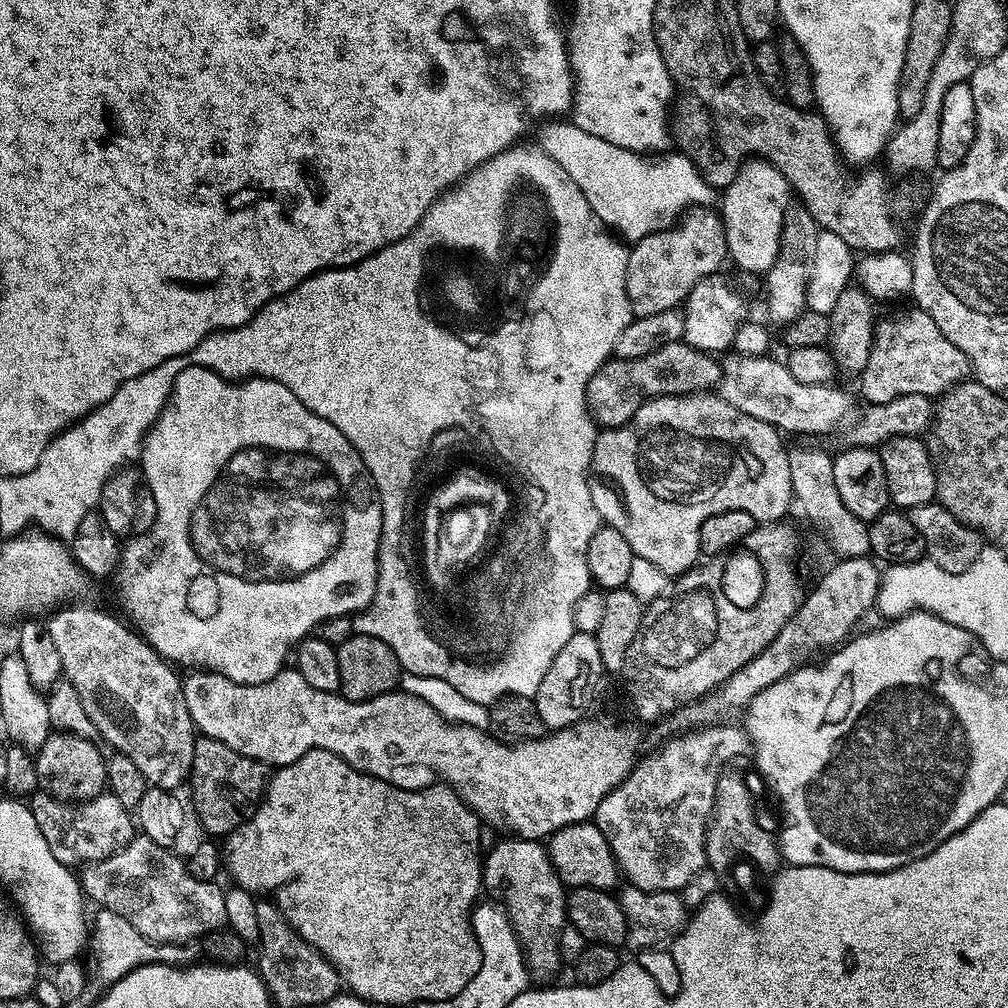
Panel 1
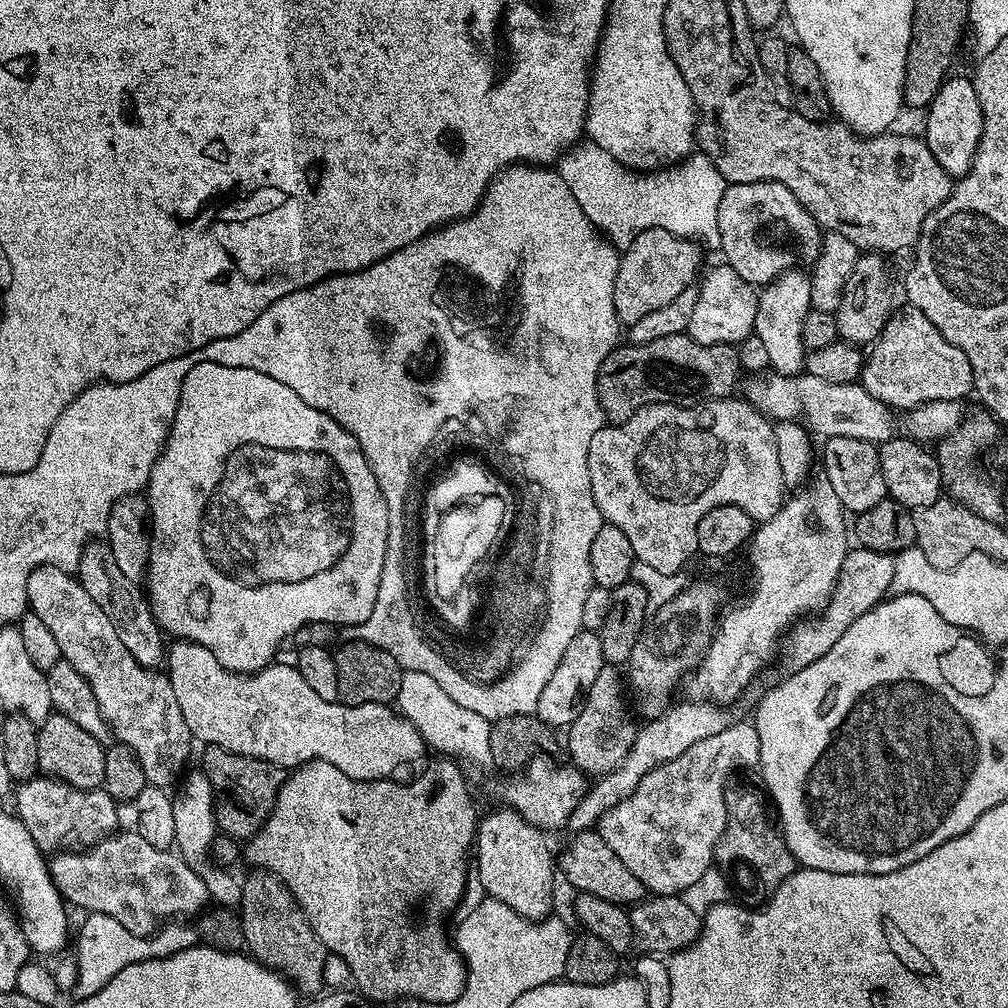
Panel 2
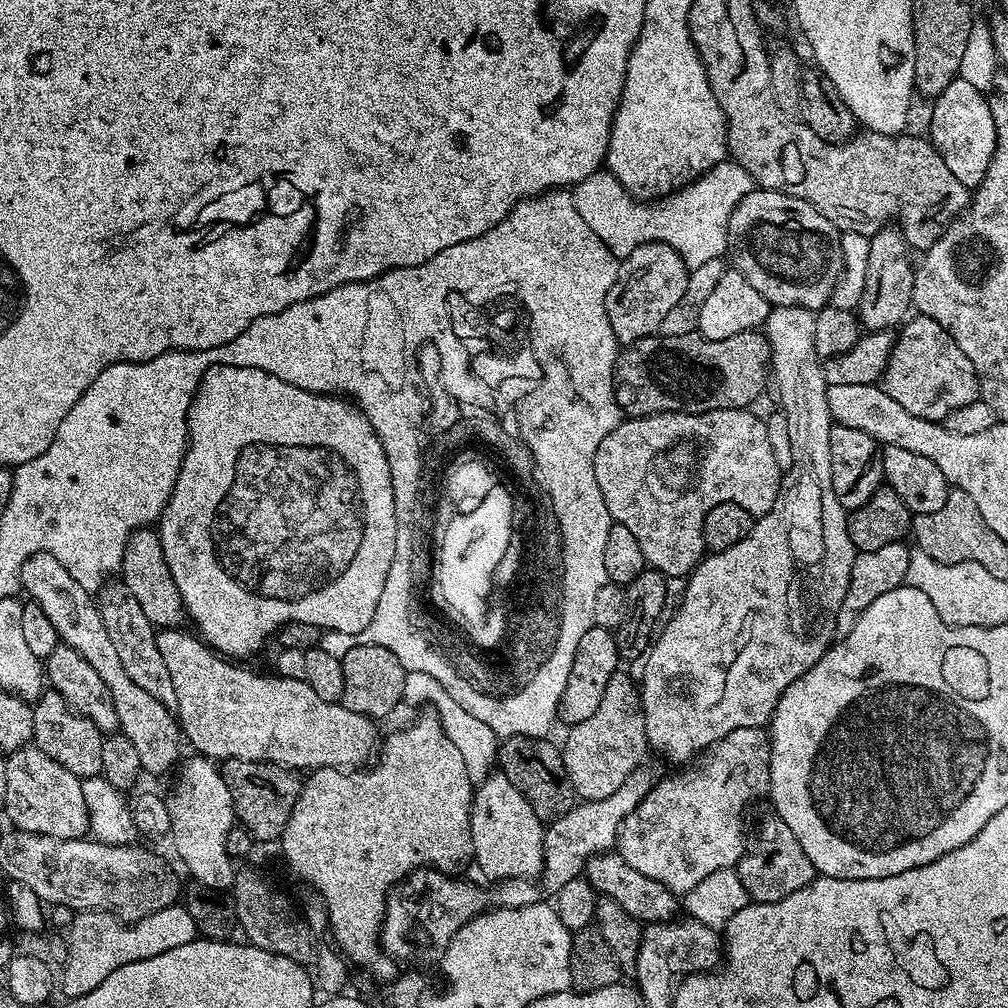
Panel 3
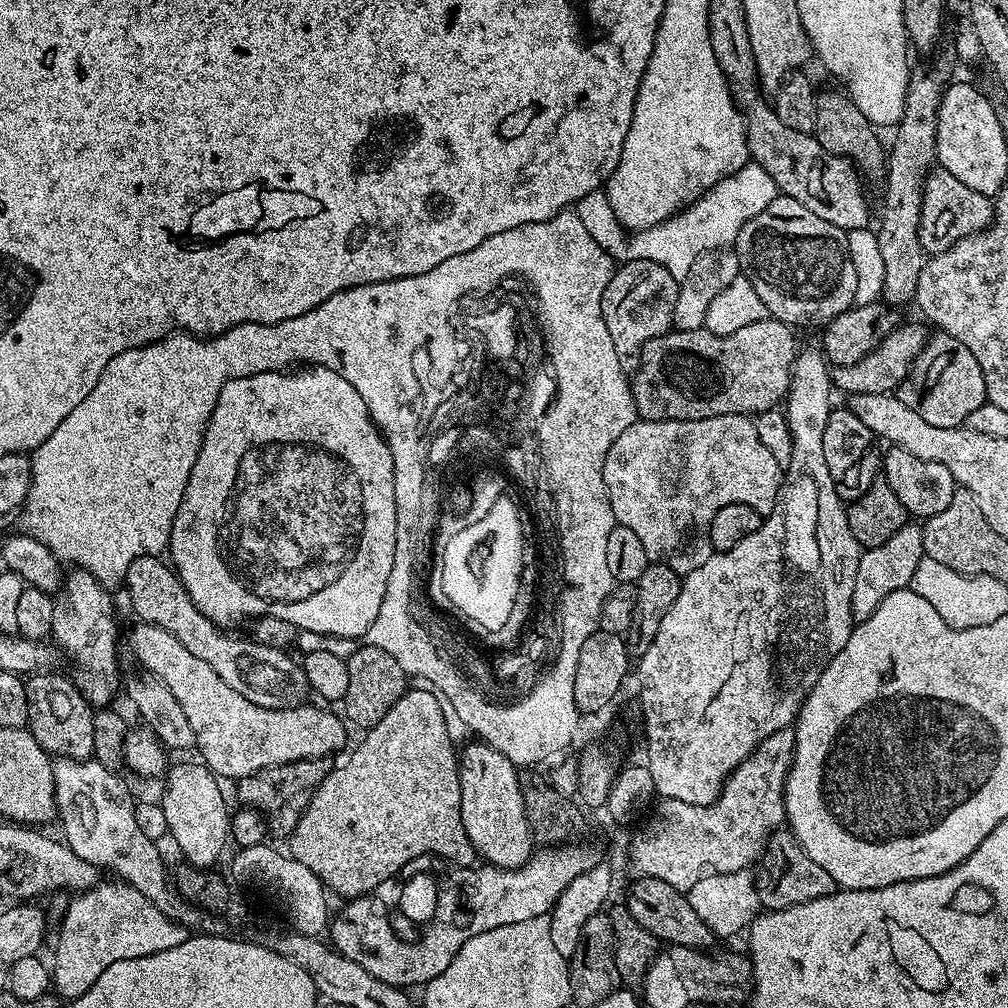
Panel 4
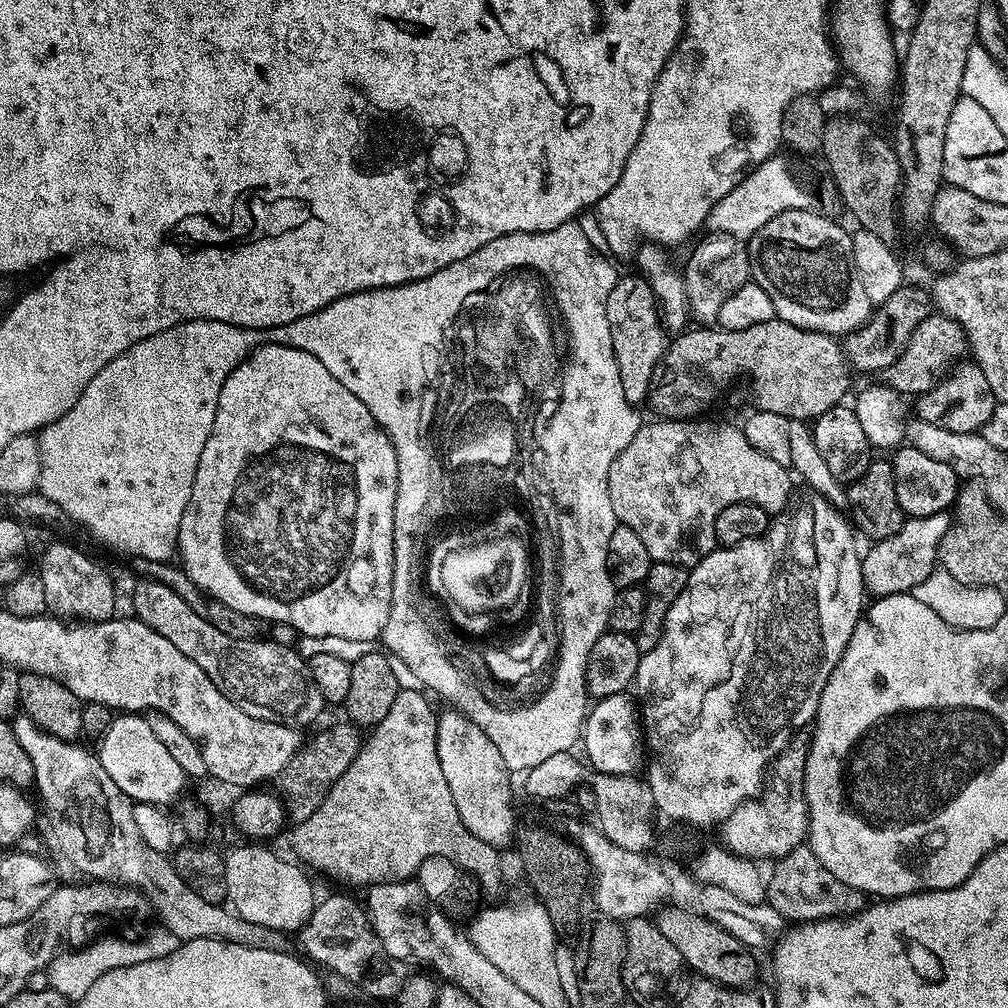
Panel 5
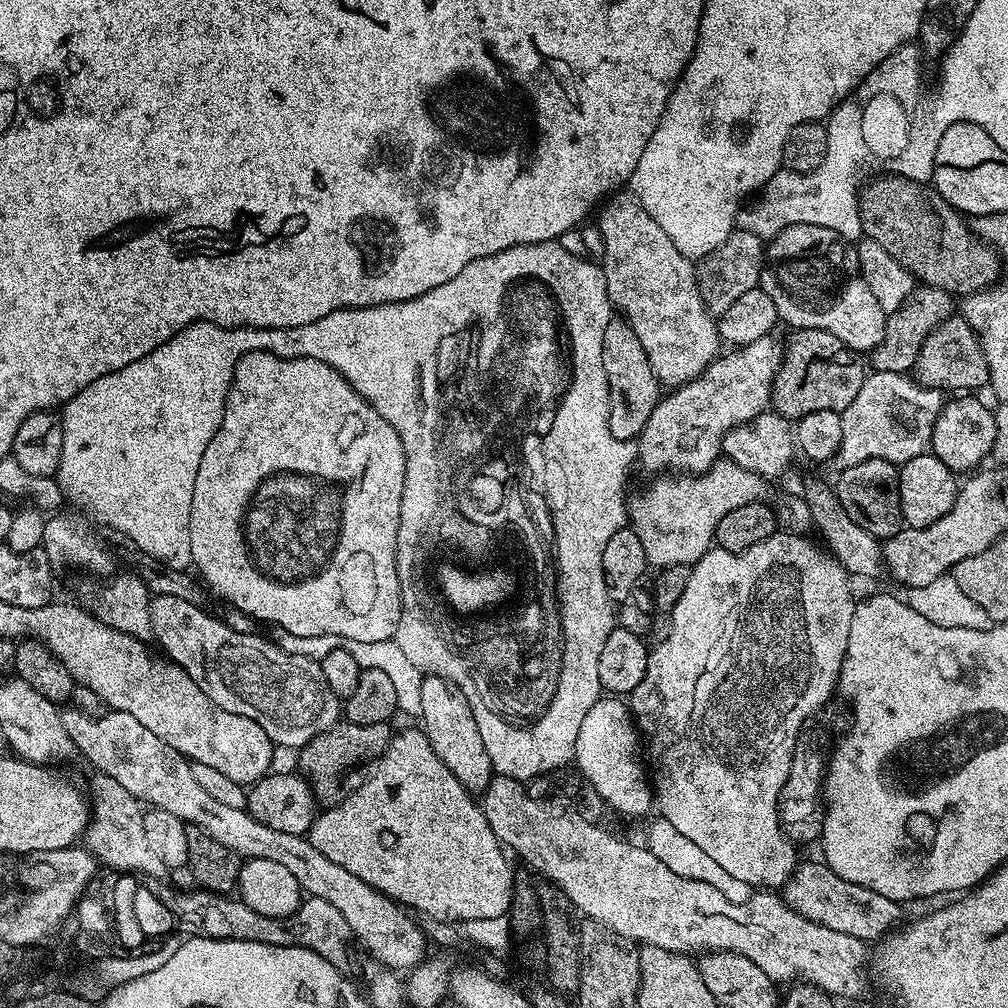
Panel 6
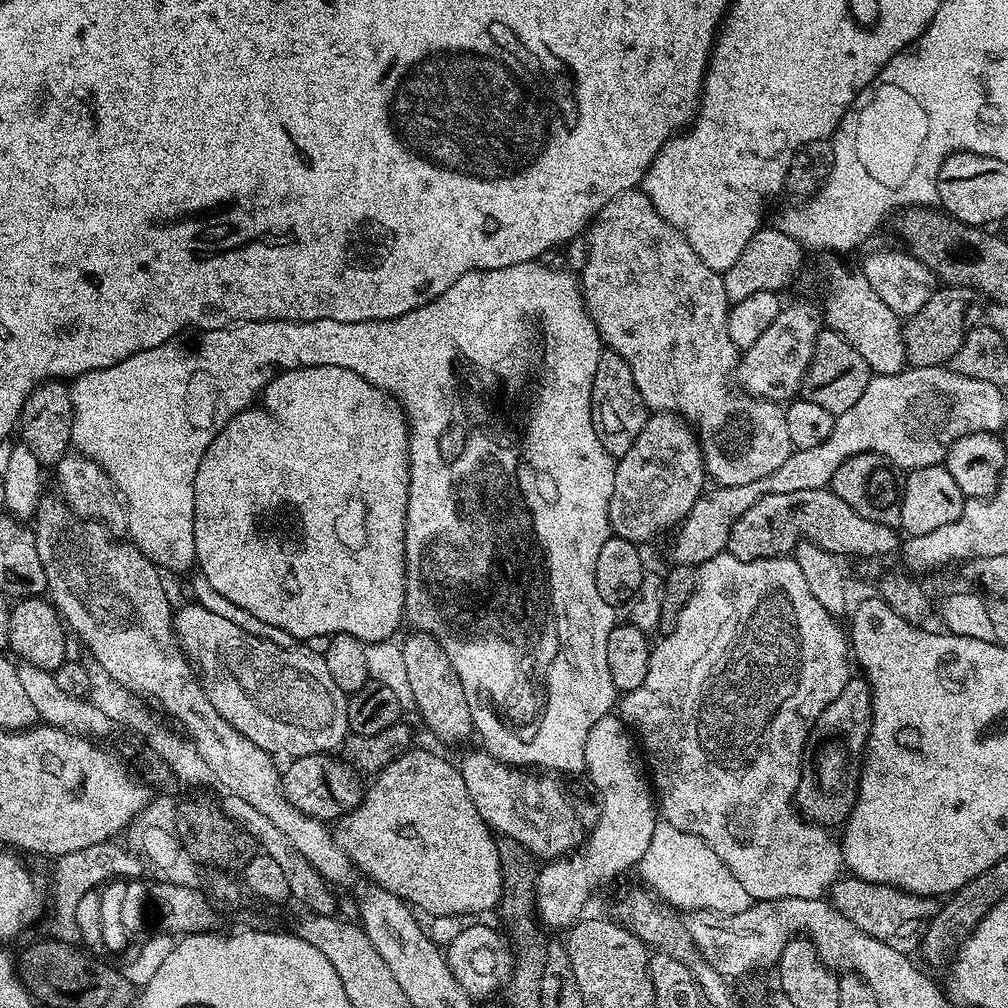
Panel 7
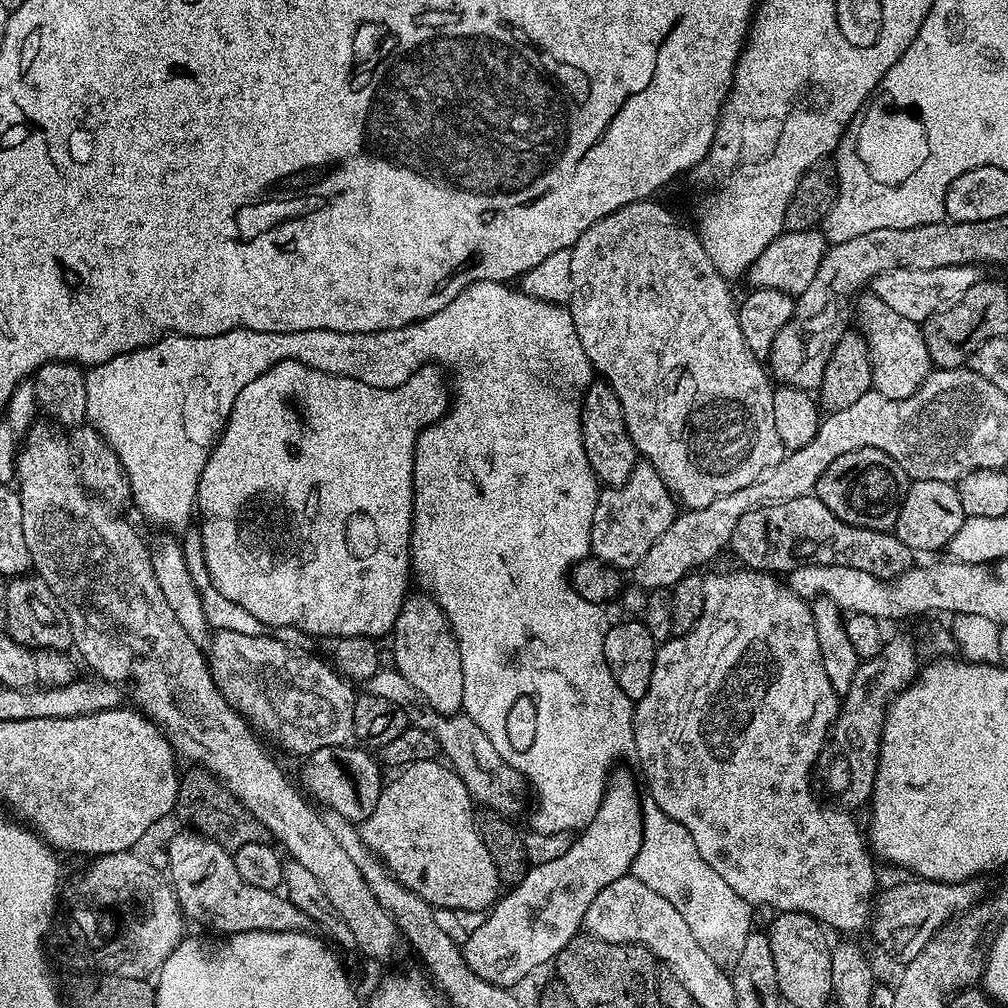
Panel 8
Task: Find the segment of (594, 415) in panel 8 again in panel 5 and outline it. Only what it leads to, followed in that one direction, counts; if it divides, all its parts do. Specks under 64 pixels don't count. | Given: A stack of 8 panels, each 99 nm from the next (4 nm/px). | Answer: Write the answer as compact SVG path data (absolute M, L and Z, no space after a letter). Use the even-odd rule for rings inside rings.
M621 275L614 290L610 290L606 302L606 322L610 326L614 358L618 362L618 378L622 378L622 394L626 394L633 406L640 406L647 401L654 366L658 366L664 353L666 332L662 327L660 309L652 288L643 275L635 275Z

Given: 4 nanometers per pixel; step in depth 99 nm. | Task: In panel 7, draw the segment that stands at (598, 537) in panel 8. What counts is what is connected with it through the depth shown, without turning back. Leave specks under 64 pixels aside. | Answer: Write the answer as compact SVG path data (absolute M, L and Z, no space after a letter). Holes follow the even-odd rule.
M673 413L649 415L642 426L642 434L634 438L634 446L616 460L614 490L608 507L611 535L644 546L659 532L675 529L705 491L704 480L704 457L700 454L695 431Z

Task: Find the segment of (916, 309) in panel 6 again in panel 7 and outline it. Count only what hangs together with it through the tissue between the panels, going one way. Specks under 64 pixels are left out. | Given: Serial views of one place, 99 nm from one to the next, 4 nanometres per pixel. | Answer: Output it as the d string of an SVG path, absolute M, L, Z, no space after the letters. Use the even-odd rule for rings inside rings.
M951 286L937 287L936 293L910 317L907 317L904 329L904 358L913 368L925 368L934 366L939 368L947 365L958 352L958 346L962 346L965 334L971 328L977 327L980 320L985 319L985 301L980 293L969 288L953 288Z

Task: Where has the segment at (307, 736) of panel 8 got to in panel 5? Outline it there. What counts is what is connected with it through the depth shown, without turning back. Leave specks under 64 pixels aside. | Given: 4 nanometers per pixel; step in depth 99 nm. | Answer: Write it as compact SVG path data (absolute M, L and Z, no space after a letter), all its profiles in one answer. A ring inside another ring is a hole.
M144 578L132 592L132 608L146 626L158 630L162 638L170 638L186 658L198 662L202 670L246 714L263 720L279 720L282 724L312 724L326 708L322 690L310 674L308 661L295 647L276 644L269 638L239 640L222 634L200 618L181 597L160 580Z

